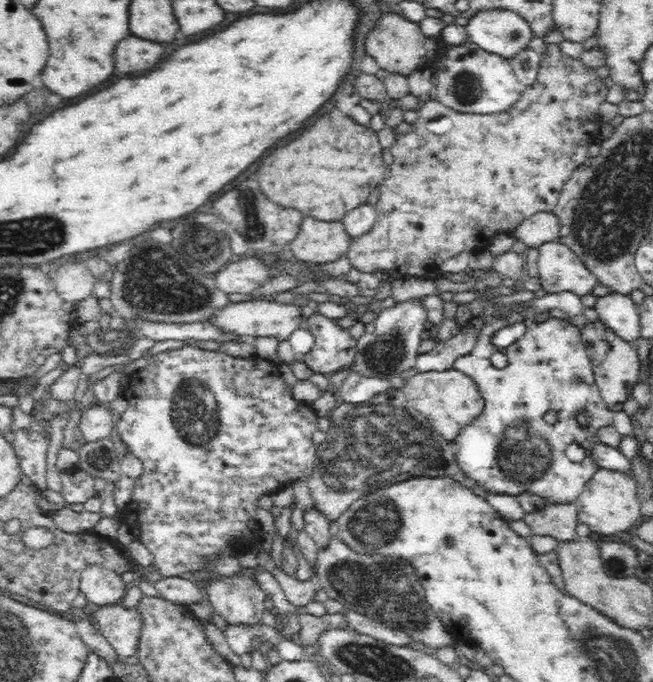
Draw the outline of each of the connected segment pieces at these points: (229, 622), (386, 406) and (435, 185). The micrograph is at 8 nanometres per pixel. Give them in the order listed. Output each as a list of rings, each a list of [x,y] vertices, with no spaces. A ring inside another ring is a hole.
[[[243,569],[243,575],[232,576],[230,578],[222,577],[214,580],[210,589],[204,590],[216,614],[222,618],[226,627],[240,627],[242,629],[252,629],[260,624],[265,611],[266,594],[254,581],[252,569]]]
[[[391,388],[364,404],[342,403],[329,410],[326,417],[330,422],[329,430],[325,440],[317,444],[313,471],[306,482],[314,511],[329,524],[336,524],[354,501],[371,494],[374,488],[414,480],[414,477],[446,476],[464,482],[464,486],[478,496],[486,493],[466,478],[455,460],[454,445],[439,435],[416,409],[408,406],[400,390]]]
[[[556,43],[547,44],[546,53],[542,56],[543,60],[536,84],[532,88],[527,88],[522,92],[522,98],[505,114],[470,116],[468,114],[454,112],[454,110],[446,108],[444,104],[431,97],[421,102],[418,108],[418,119],[411,125],[408,134],[402,133],[398,135],[396,143],[390,148],[394,159],[388,168],[387,177],[380,186],[381,193],[378,196],[378,200],[376,200],[377,203],[374,205],[377,214],[376,224],[374,224],[374,228],[368,234],[360,236],[360,239],[354,239],[351,243],[347,257],[354,263],[354,267],[358,267],[369,273],[374,272],[374,270],[381,270],[383,272],[385,270],[392,270],[391,274],[393,272],[398,274],[404,268],[402,266],[396,266],[396,264],[406,264],[406,260],[408,262],[414,260],[414,264],[430,264],[430,266],[426,266],[426,270],[436,270],[440,264],[444,264],[449,259],[454,258],[454,256],[458,256],[461,252],[470,251],[468,246],[472,246],[472,242],[476,246],[476,240],[482,238],[484,234],[488,236],[488,230],[494,230],[495,233],[496,230],[512,230],[512,232],[515,232],[520,228],[520,224],[535,212],[553,210],[564,184],[572,177],[578,166],[589,157],[589,146],[594,142],[594,140],[589,140],[589,138],[592,134],[598,134],[595,126],[599,127],[601,120],[598,118],[597,112],[599,106],[605,101],[609,84],[596,75],[595,69],[586,68],[580,64],[579,59],[572,59],[562,53]],[[440,118],[450,118],[453,128],[446,134],[440,134],[440,136],[428,132],[426,126],[430,122],[434,122],[434,120],[440,120]]]

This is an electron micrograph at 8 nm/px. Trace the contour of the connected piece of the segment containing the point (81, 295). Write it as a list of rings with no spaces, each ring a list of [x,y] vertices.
[[[66,264],[52,276],[58,298],[76,308],[94,295],[97,278],[84,264]]]

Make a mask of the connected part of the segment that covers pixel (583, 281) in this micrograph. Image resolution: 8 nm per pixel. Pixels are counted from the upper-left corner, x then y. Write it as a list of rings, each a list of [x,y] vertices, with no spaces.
[[[558,240],[542,244],[539,252],[539,280],[548,293],[571,292],[581,297],[590,294],[597,285],[592,272]]]

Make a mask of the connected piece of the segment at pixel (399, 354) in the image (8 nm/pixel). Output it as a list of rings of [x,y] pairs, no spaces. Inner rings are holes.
[[[408,300],[402,303],[383,303],[379,305],[379,318],[376,320],[373,333],[362,335],[358,340],[357,356],[354,357],[350,370],[353,374],[364,378],[391,379],[406,370],[415,368],[424,341],[420,337],[427,320],[425,310],[418,303]]]

